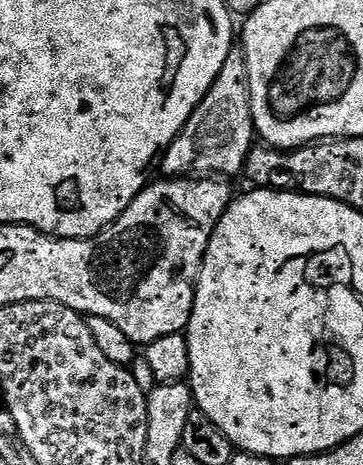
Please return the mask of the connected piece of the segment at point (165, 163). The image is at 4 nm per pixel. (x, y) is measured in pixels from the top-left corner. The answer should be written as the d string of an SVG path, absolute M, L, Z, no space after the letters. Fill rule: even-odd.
M222 74L218 80L211 86L211 90L199 102L199 106L191 114L191 118L183 126L180 134L170 142L168 148L165 149L160 157L159 165L166 177L181 178L194 168L197 174L216 174L221 178L230 178L236 172L240 173L245 167L245 160L249 156L249 149L255 144L255 129L253 126L253 96L251 88L249 92L249 83L251 83L248 75L229 76L230 74Z

